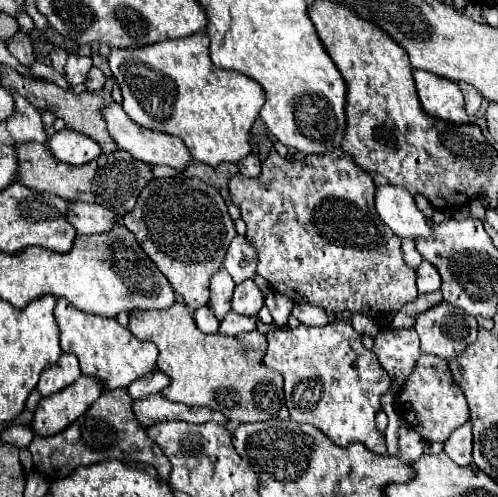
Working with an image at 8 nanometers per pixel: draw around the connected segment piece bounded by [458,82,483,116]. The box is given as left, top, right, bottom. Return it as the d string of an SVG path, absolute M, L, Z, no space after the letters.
M460 82L458 84L460 86L460 90L462 90L462 94L464 94L464 99L466 101L466 112L469 116L475 116L476 112L480 110L482 95L474 90L474 86L470 86L470 84L466 84L466 82Z

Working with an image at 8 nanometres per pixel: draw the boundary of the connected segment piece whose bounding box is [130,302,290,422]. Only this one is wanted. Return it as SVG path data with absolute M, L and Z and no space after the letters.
M176 302L164 312L130 312L130 332L138 340L148 340L158 346L158 370L172 380L168 390L162 392L168 400L188 406L208 406L228 416L228 420L238 422L290 418L284 404L282 376L264 364L266 336L258 330L240 336L202 334L186 304Z

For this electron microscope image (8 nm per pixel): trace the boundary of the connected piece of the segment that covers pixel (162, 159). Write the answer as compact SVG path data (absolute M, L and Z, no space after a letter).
M116 102L116 104L112 104L112 106L106 106L106 108L102 110L102 114L104 114L104 120L106 120L106 124L108 124L108 132L110 132L110 136L114 138L114 142L116 142L122 150L130 152L136 160L146 162L146 164L150 164L150 166L160 166L160 164L164 164L164 166L170 166L170 168L174 168L174 170L178 170L178 172L182 172L186 166L192 164L194 158L192 158L188 146L186 146L180 138L168 136L168 134L160 134L160 132L152 132L152 130L148 130L148 128L138 126L138 124L132 122L132 120L128 118L128 114L122 110L122 104Z

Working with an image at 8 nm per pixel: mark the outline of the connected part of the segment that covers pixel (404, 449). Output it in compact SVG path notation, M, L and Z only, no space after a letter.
M402 422L400 426L400 458L406 462L418 460L422 456L422 448L424 448L424 440L422 436L412 430L412 426L408 422Z

